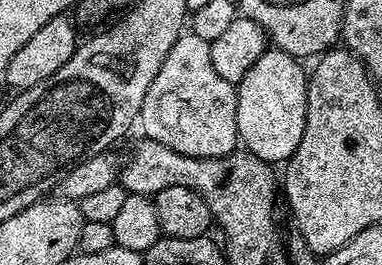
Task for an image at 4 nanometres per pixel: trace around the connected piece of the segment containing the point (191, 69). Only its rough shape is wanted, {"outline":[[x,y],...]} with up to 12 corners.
{"outline":[[183,33],[144,97],[141,134],[188,157],[240,143],[237,86]]}

